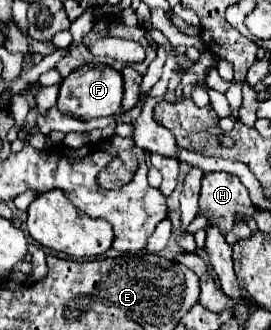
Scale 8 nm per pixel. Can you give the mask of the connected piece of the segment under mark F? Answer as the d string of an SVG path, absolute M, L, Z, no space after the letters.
M91 64L91 66L81 66L81 68L73 70L61 82L57 106L67 116L73 116L79 120L91 120L91 118L115 114L121 108L121 98L123 98L123 76L121 76L121 72L117 72L109 66Z

